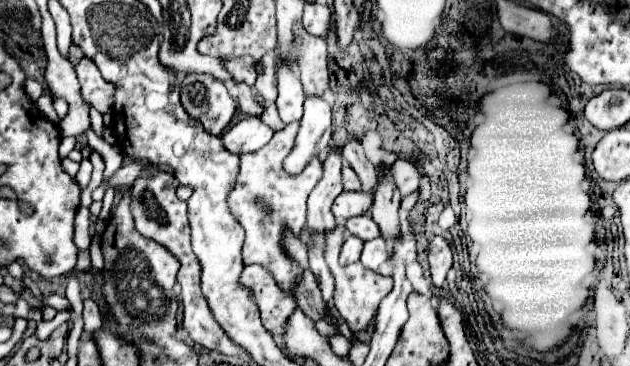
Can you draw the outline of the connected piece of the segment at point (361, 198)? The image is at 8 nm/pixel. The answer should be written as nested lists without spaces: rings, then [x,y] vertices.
[[[342,192],[332,206],[332,212],[338,222],[346,222],[352,216],[362,216],[372,206],[372,196],[364,192]]]

